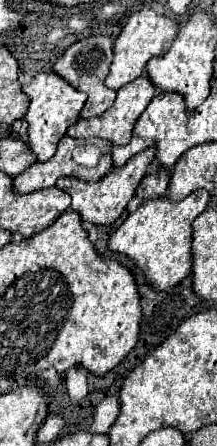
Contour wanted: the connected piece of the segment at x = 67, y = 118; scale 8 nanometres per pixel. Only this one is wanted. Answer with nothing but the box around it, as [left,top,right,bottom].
[22,71,86,161]

